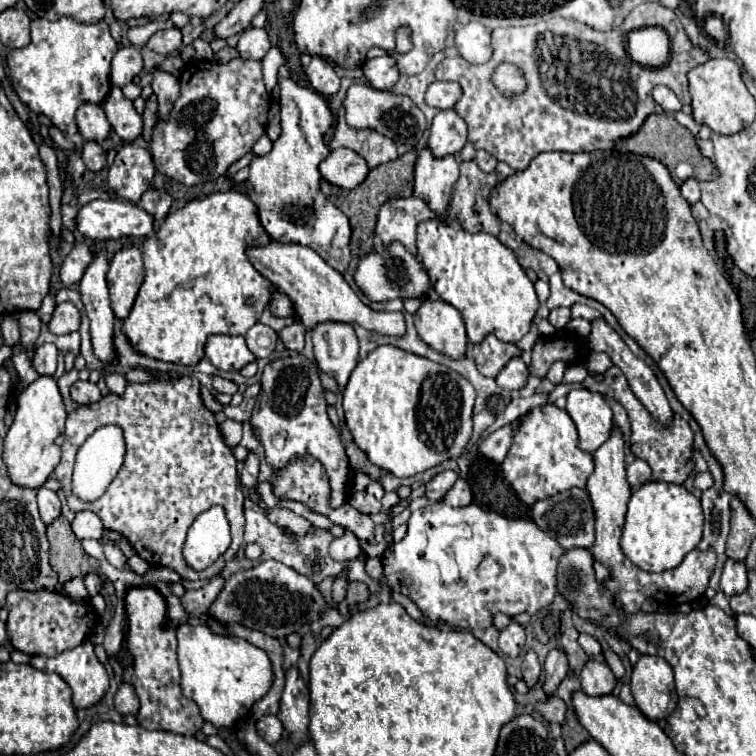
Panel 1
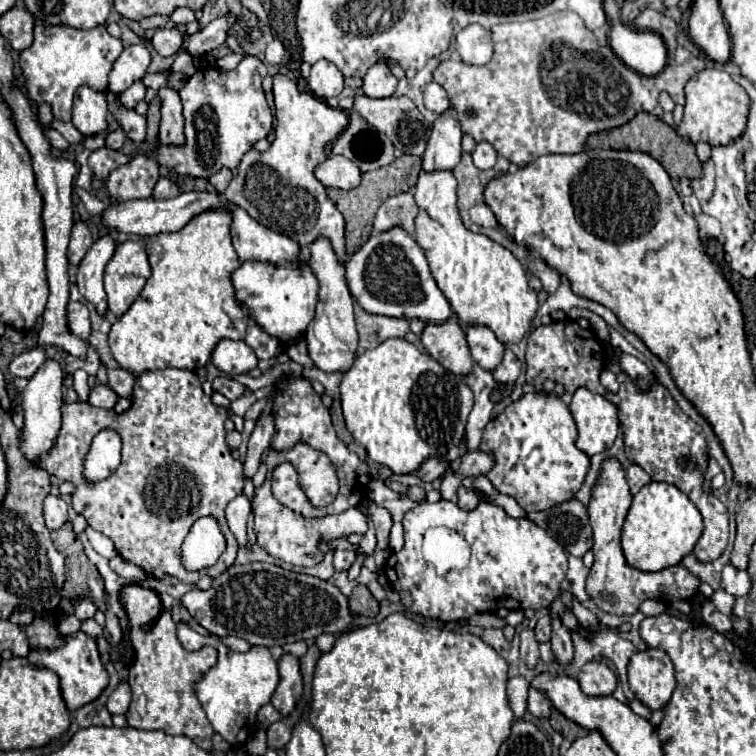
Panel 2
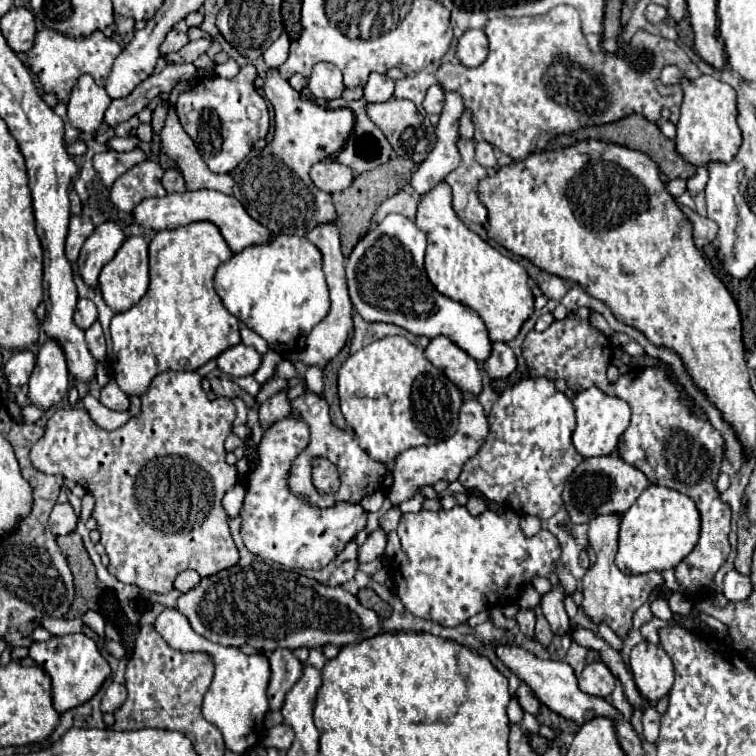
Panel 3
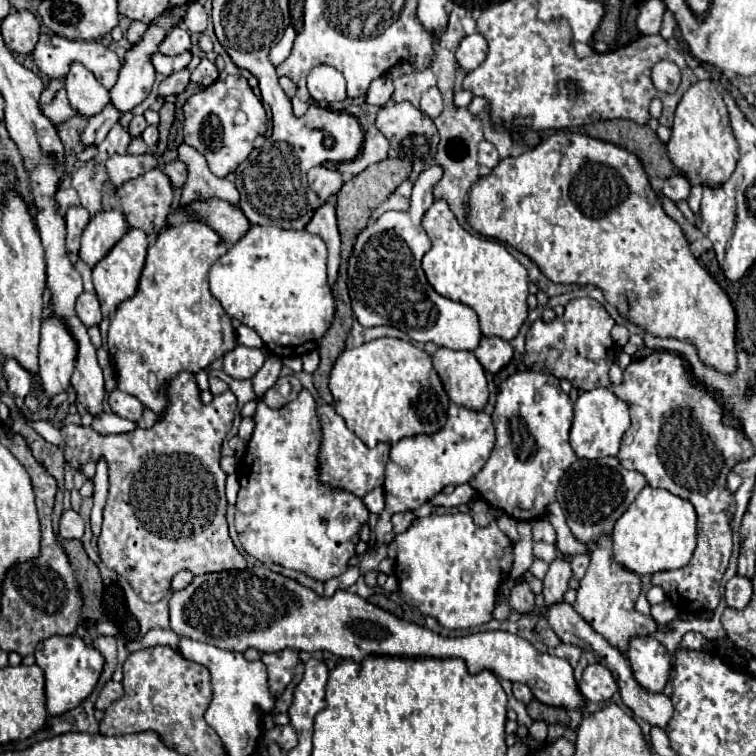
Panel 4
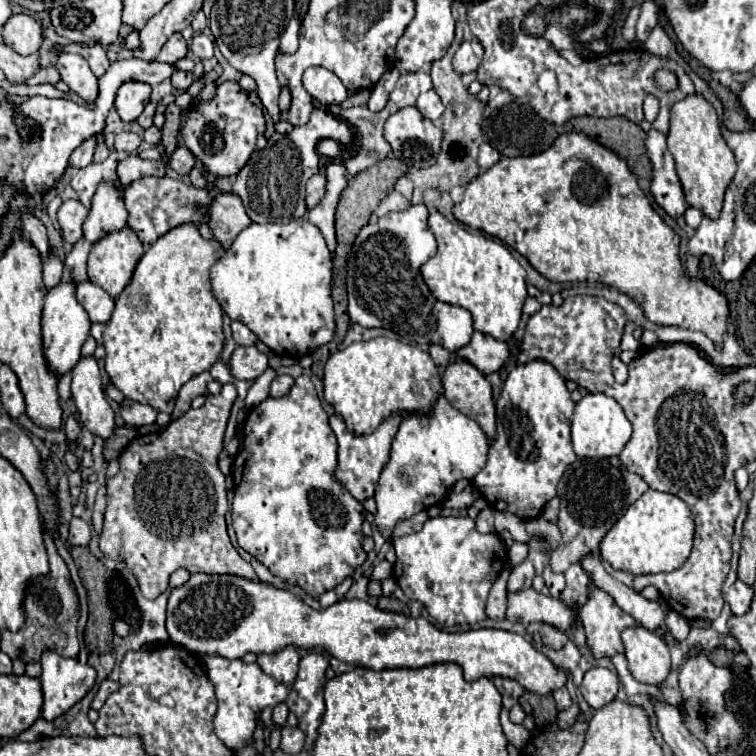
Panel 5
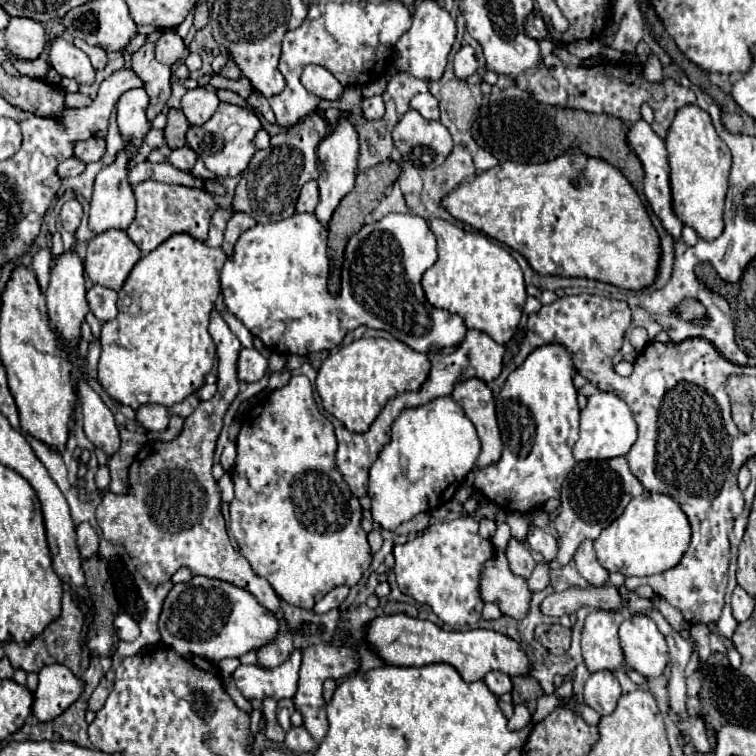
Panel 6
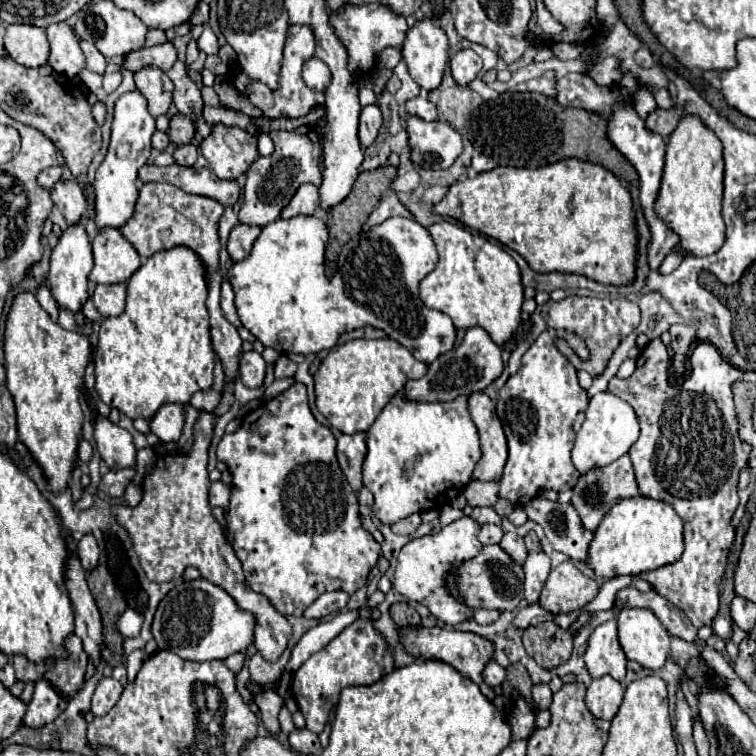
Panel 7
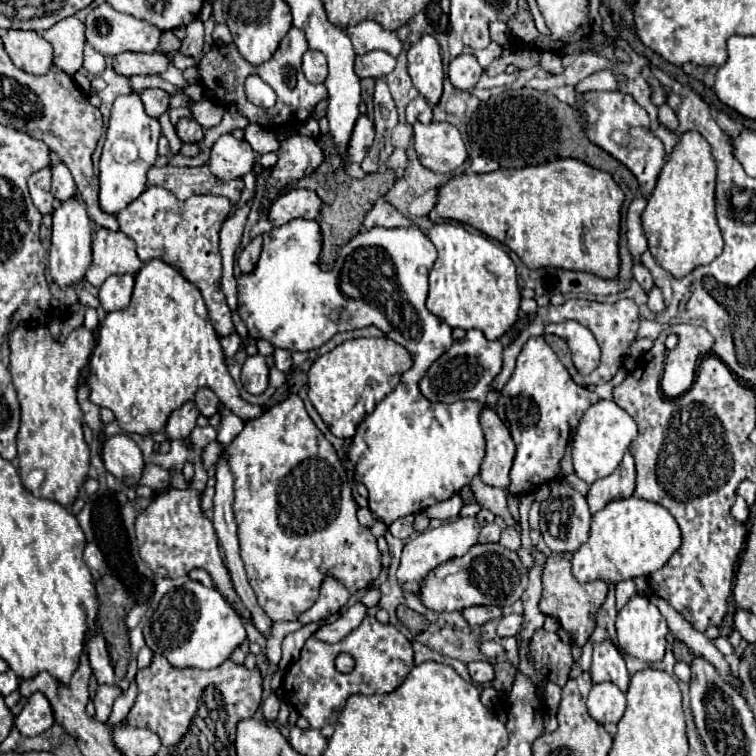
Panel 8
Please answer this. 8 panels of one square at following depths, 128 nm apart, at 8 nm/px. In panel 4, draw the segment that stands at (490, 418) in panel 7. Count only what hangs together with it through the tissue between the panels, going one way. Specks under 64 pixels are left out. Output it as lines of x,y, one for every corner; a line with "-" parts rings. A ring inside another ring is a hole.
442,346
434,352
432,364
454,404
472,410
484,410
488,402
486,376
472,352
450,350

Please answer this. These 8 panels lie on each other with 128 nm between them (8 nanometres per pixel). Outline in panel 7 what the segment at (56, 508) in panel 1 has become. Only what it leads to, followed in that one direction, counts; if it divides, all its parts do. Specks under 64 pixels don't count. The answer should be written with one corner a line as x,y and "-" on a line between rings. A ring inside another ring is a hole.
84,534
82,540
78,542
78,558
86,572
90,572
98,564
98,554
100,554
100,548
96,538
92,534

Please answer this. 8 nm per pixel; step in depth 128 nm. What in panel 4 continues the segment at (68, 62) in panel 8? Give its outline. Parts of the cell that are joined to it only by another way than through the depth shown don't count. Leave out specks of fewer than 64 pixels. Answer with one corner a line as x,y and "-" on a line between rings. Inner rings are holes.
72,64
70,74
66,78
66,92
70,106
82,116
96,116
110,104
108,90
92,76
88,68
82,64

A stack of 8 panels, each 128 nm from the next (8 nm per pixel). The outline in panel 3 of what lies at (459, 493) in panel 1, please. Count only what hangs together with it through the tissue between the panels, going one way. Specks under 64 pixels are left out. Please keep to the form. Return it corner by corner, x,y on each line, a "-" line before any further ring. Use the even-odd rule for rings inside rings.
468,494
466,510
468,510
472,516
478,516
480,512
486,510
486,500
484,500
480,494

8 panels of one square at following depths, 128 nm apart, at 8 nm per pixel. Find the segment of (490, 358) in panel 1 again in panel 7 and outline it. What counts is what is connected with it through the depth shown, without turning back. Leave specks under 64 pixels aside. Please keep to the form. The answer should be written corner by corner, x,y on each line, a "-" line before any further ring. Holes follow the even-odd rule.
318,207
312,216
296,216
290,220
278,218
262,228
260,236
252,244
250,254
234,262
228,270
228,282
234,290
234,304
238,316
264,346
278,350
280,354
318,354
336,346
340,334
374,326
382,328
390,338
406,346
416,360
434,362
440,354
452,350
456,340
456,328
452,318
444,312
426,308
418,296
420,280
436,268
438,254
430,232
410,218
388,218
378,226
364,226
362,232
352,236
344,246
344,260
340,272
328,280
324,270
325,240
327,240
326,212

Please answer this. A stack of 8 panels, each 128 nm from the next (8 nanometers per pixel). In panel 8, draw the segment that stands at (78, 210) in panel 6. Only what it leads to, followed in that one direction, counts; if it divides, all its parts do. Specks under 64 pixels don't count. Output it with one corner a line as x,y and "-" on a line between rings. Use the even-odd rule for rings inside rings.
64,164
52,166
52,190
50,192
60,202
66,202
78,194
78,188
72,180
72,174
68,172
68,168

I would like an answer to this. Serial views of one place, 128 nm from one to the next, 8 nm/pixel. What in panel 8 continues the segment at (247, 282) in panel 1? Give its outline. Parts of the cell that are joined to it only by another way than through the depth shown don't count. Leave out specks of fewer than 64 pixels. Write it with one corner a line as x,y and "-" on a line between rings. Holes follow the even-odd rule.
150,260
136,274
134,290
136,292
132,294
132,302
126,310
110,312
100,322
98,344
90,358
88,376
88,384
92,390
90,400
94,404
110,408
126,434
138,432
142,436
148,436
150,432
160,432
160,428
164,428
164,420
168,420
168,412
172,412
172,408
180,408
180,404
188,400
194,400
198,388
209,387
220,402
242,420
252,420
264,412
262,406
248,404
240,398
238,388
224,364
220,338
216,336
208,320
208,310
202,294
192,282
188,282
174,266
162,260

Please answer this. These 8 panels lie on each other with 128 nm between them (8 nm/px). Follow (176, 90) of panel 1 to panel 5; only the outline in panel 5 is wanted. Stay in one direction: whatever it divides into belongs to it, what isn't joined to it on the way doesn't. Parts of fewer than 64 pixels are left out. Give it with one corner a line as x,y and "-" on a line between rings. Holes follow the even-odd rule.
210,190
212,202
208,206
208,228
214,234
216,240
220,240
220,244
228,250
232,246
232,242
236,240
236,236
248,228
252,224
252,220
248,218
244,204
240,200
238,194
234,192
220,192
220,190

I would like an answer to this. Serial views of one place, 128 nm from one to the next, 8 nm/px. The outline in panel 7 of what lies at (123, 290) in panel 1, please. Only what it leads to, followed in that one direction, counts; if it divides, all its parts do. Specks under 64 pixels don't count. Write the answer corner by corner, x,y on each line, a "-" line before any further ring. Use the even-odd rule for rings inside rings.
104,228
92,240
94,268
90,280
96,284
126,282
142,264
134,246
116,228

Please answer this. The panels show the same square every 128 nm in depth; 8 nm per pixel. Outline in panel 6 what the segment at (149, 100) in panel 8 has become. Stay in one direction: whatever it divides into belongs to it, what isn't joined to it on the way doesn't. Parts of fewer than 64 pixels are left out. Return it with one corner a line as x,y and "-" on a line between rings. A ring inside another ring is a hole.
160,28
154,30
146,36
146,42
140,46
140,50
136,50
132,54
132,70
146,82
144,90
150,96
150,106
148,106
148,120
154,120
162,108
166,106
166,100
170,98
172,90
170,90
170,76
172,76
172,68
168,64
162,64
156,60
154,56
154,48
156,42
162,34
166,32
174,32
174,28

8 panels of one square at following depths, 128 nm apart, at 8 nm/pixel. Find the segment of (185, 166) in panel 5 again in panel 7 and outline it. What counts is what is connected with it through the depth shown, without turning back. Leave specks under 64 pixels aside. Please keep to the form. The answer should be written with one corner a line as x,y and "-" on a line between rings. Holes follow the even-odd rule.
186,144
186,146
176,146
174,150
174,160
180,166
194,166
196,156
198,156
198,148
194,144

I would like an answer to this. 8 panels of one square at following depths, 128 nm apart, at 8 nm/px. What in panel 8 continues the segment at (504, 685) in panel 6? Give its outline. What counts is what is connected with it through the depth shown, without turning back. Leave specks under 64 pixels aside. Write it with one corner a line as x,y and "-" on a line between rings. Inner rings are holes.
478,660
468,664
470,676
476,684
490,684
494,680
494,666
488,660

